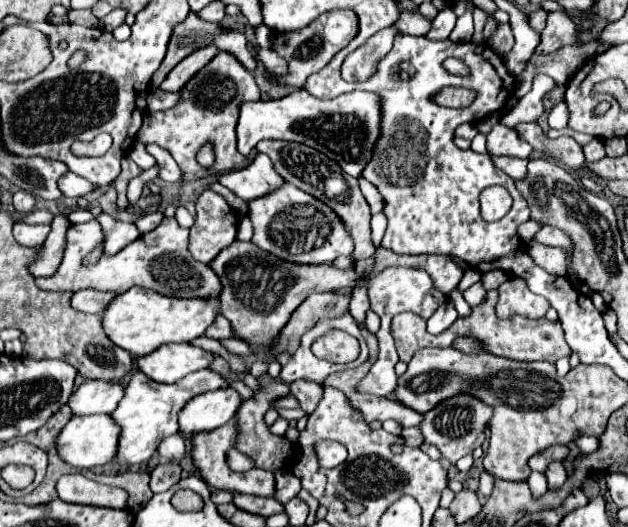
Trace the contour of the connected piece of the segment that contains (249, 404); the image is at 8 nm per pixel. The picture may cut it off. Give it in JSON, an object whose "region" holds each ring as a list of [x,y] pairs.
{"region":[[[265,373],[265,375],[259,377],[257,381],[259,381],[259,389],[253,393],[253,397],[241,401],[241,407],[239,407],[239,411],[237,411],[237,425],[239,425],[237,449],[243,451],[243,453],[247,453],[251,459],[255,459],[255,465],[257,465],[259,469],[277,471],[277,469],[281,469],[281,467],[287,463],[287,459],[291,461],[293,449],[291,449],[291,443],[285,441],[285,437],[281,439],[281,437],[275,437],[275,435],[269,433],[263,415],[265,415],[265,411],[271,407],[271,403],[273,403],[275,399],[287,397],[287,395],[291,395],[291,391],[289,391],[289,385],[287,385],[287,383],[275,381],[269,373]]]}

